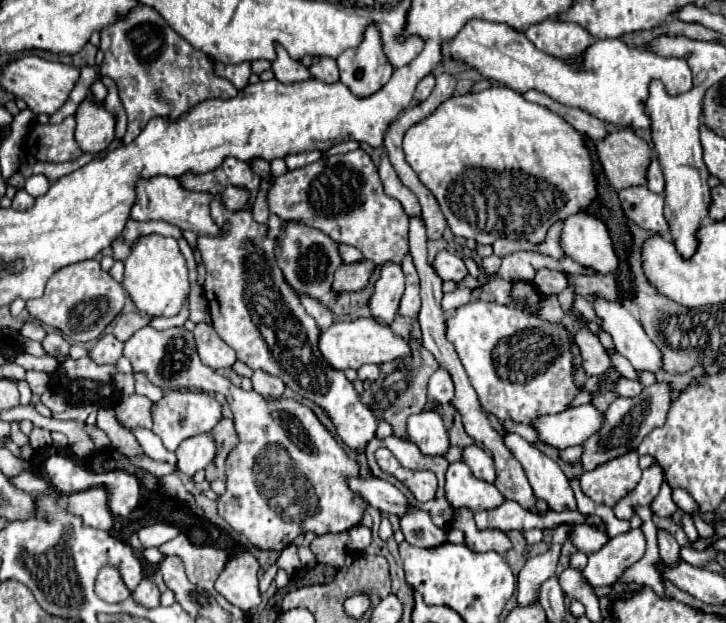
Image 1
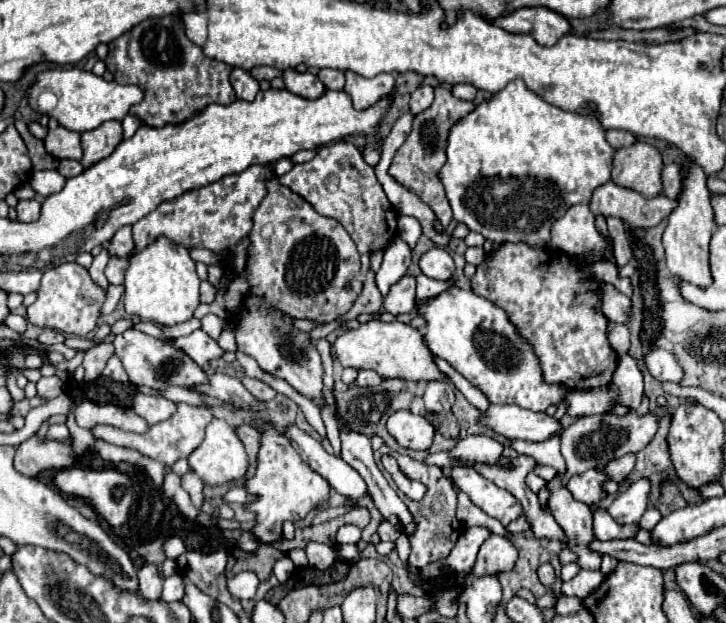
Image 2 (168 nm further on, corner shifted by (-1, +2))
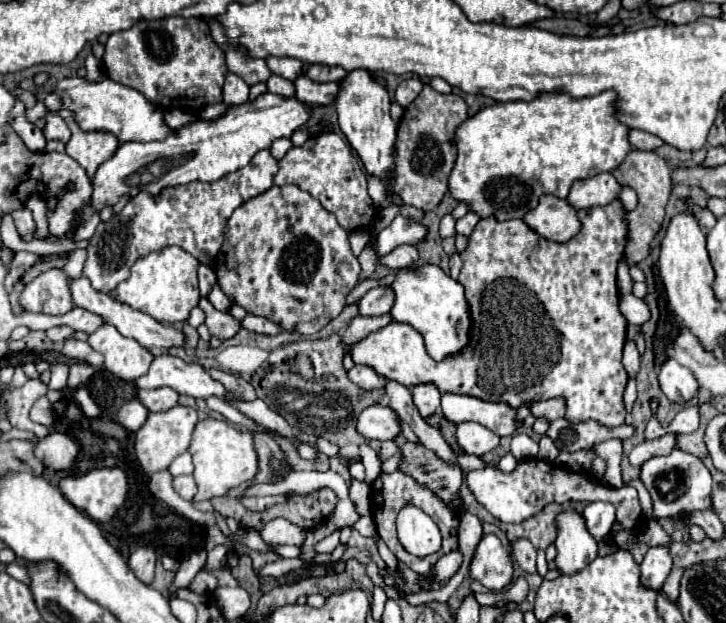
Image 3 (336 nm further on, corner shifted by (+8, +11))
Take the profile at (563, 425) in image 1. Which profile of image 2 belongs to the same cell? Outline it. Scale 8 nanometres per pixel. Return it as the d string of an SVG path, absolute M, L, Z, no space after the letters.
M490 405L478 417L478 423L502 437L524 441L546 441L560 429L554 417L520 409L518 405Z

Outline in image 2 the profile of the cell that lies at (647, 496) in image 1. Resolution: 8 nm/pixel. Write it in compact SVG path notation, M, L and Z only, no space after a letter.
M648 479L636 481L628 491L618 495L614 499L614 503L608 507L610 517L620 525L638 523L646 509L646 503L648 503L648 491L650 491Z

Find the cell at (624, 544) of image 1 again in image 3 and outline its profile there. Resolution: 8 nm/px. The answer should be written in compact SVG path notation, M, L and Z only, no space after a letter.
M667 544L665 546L653 546L645 554L645 558L641 562L641 582L645 586L659 590L663 586L665 578L669 576L671 568L673 568L673 560L671 560L671 554L667 552L667 548L669 548Z

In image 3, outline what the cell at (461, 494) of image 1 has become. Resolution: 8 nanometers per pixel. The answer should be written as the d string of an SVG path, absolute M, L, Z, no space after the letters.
M533 458L533 460L525 460L519 462L517 468L511 474L503 474L499 468L483 468L483 470L471 470L465 476L465 484L469 486L469 490L475 494L477 502L483 504L497 520L501 522L523 522L525 518L533 516L535 512L539 512L545 504L557 500L559 504L569 502L569 500L605 500L617 506L617 522L613 524L611 534L605 538L605 546L599 546L599 554L609 554L615 552L617 546L611 540L611 536L617 530L629 528L629 530L639 530L643 526L643 518L641 518L641 506L637 500L637 490L633 486L623 486L623 488L611 488L605 484L595 482L589 474L585 472L571 472L567 468L559 468L551 462Z

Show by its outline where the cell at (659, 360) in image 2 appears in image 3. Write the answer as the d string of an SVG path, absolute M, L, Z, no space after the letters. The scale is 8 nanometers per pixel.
M667 358L657 368L657 376L659 376L663 394L673 402L687 402L699 390L699 384L697 384L695 376L691 374L691 370L677 364L673 358Z

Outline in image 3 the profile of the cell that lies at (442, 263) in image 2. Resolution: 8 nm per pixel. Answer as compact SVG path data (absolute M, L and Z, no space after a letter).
M405 244L405 246L395 248L391 254L383 256L379 262L385 264L385 266L389 266L391 270L401 270L401 268L409 268L409 266L411 266L413 262L417 262L417 260L419 260L417 248Z

